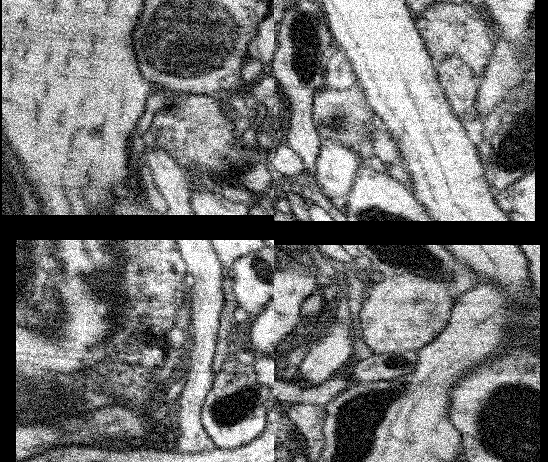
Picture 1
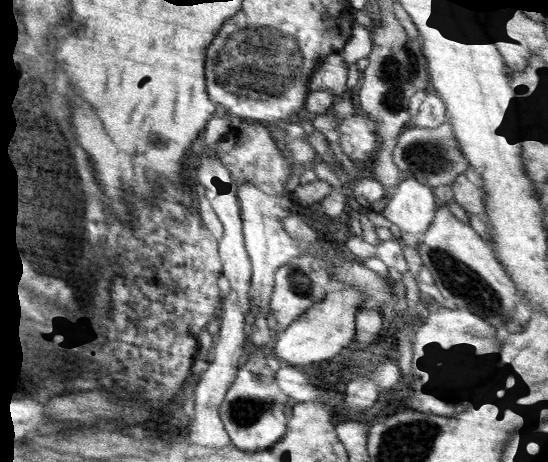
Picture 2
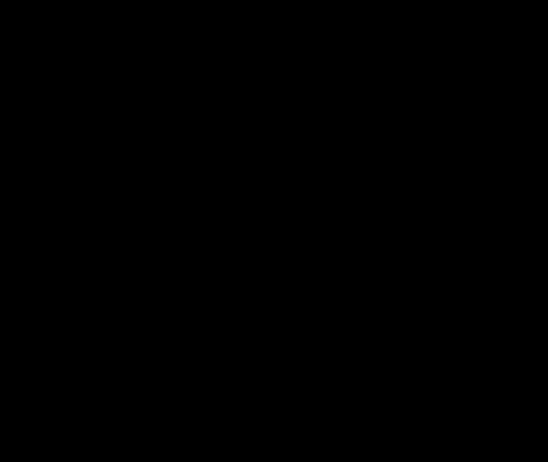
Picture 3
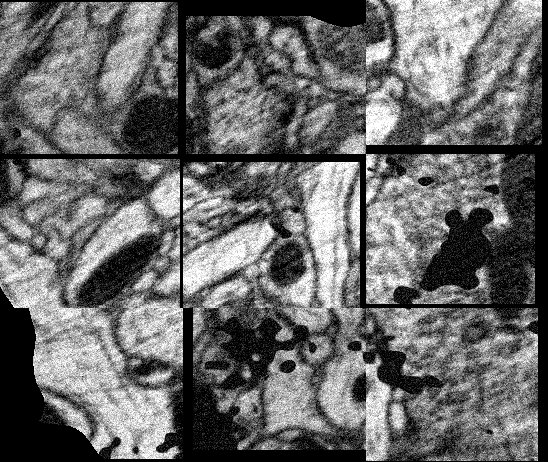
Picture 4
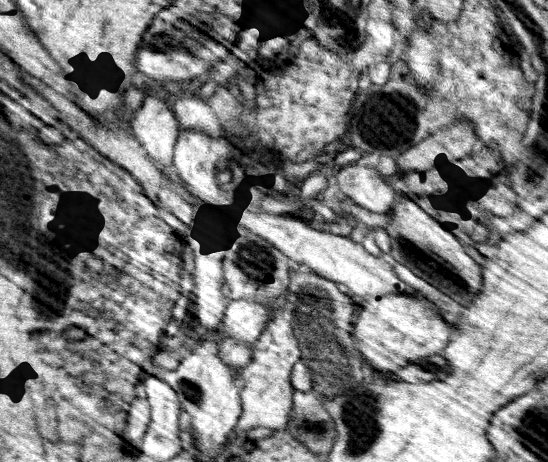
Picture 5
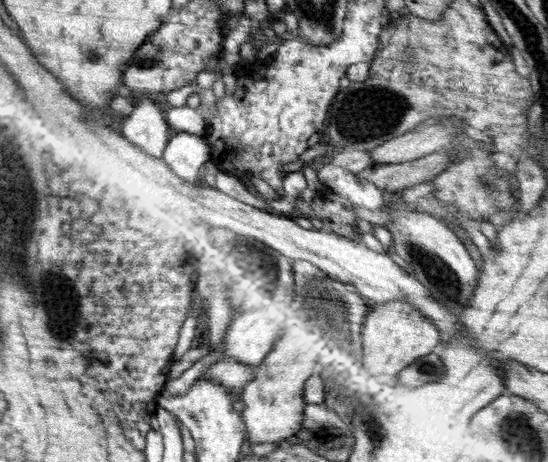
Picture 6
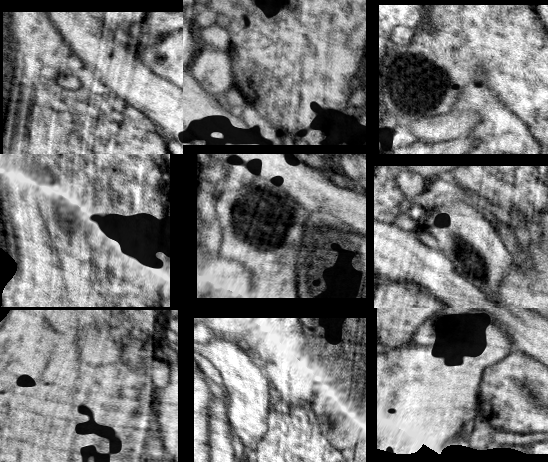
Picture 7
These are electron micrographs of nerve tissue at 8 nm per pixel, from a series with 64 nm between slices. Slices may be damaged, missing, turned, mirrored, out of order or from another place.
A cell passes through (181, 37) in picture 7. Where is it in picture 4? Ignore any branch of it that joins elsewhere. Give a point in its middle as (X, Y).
(378, 112)

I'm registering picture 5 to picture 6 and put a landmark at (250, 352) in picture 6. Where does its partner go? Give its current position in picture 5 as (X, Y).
(239, 336)

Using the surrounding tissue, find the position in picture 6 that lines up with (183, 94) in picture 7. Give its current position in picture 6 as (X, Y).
(158, 180)

